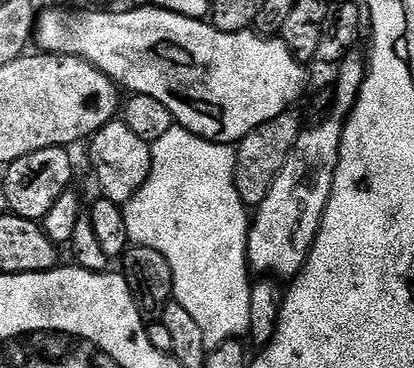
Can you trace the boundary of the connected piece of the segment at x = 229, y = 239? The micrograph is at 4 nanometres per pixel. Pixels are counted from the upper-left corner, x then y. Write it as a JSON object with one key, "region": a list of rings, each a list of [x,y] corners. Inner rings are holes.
{"region":[[[174,126],[151,144],[151,174],[145,185],[124,205],[130,245],[150,248],[163,254],[173,275],[172,299],[195,318],[195,326],[205,339],[206,349],[212,350],[229,340],[244,337],[251,326],[251,290],[249,267],[250,209],[239,198],[233,181],[237,165],[237,149],[231,144],[204,140],[187,129]]]}

